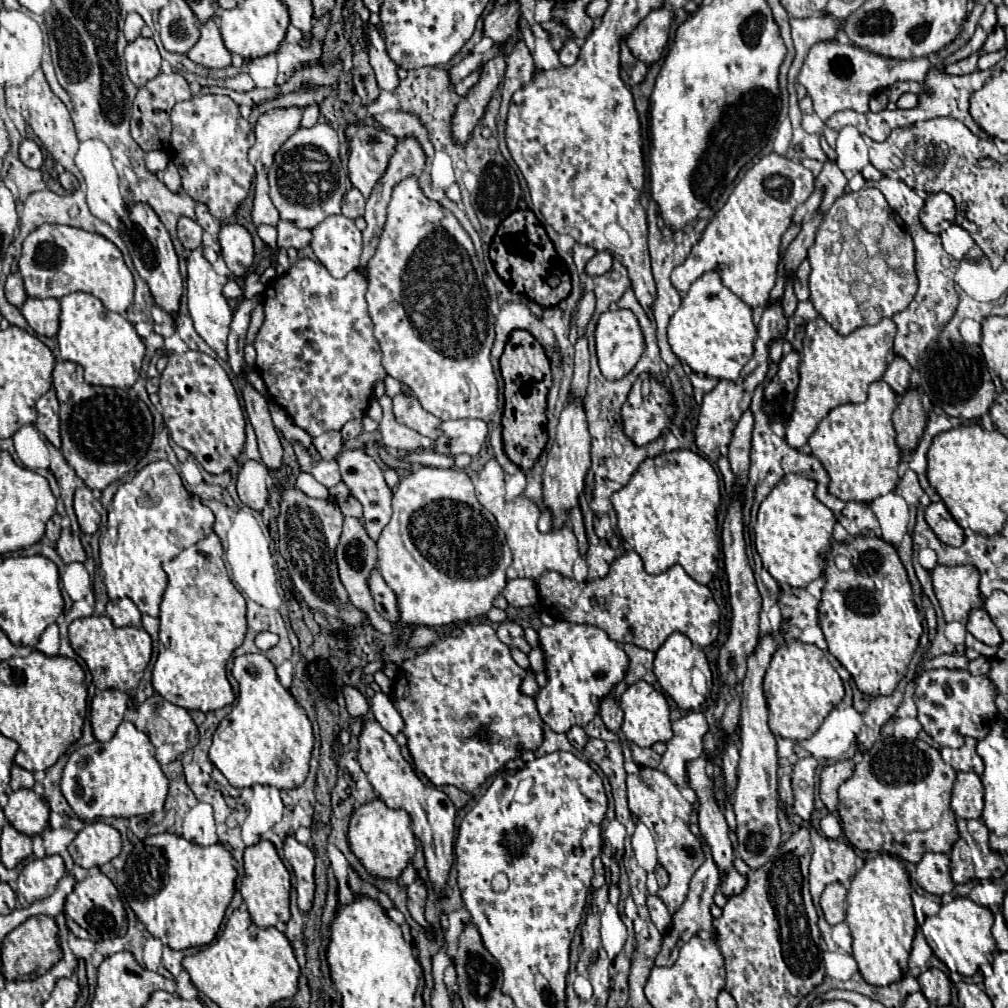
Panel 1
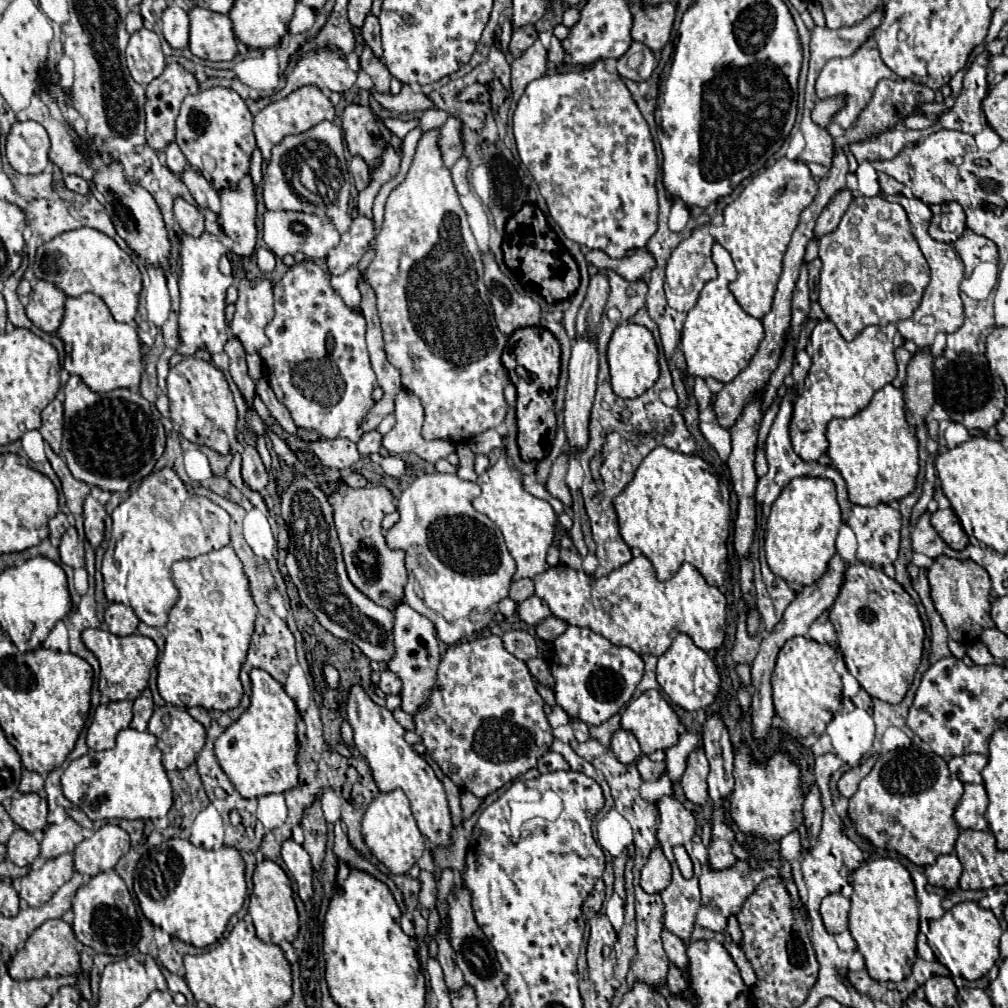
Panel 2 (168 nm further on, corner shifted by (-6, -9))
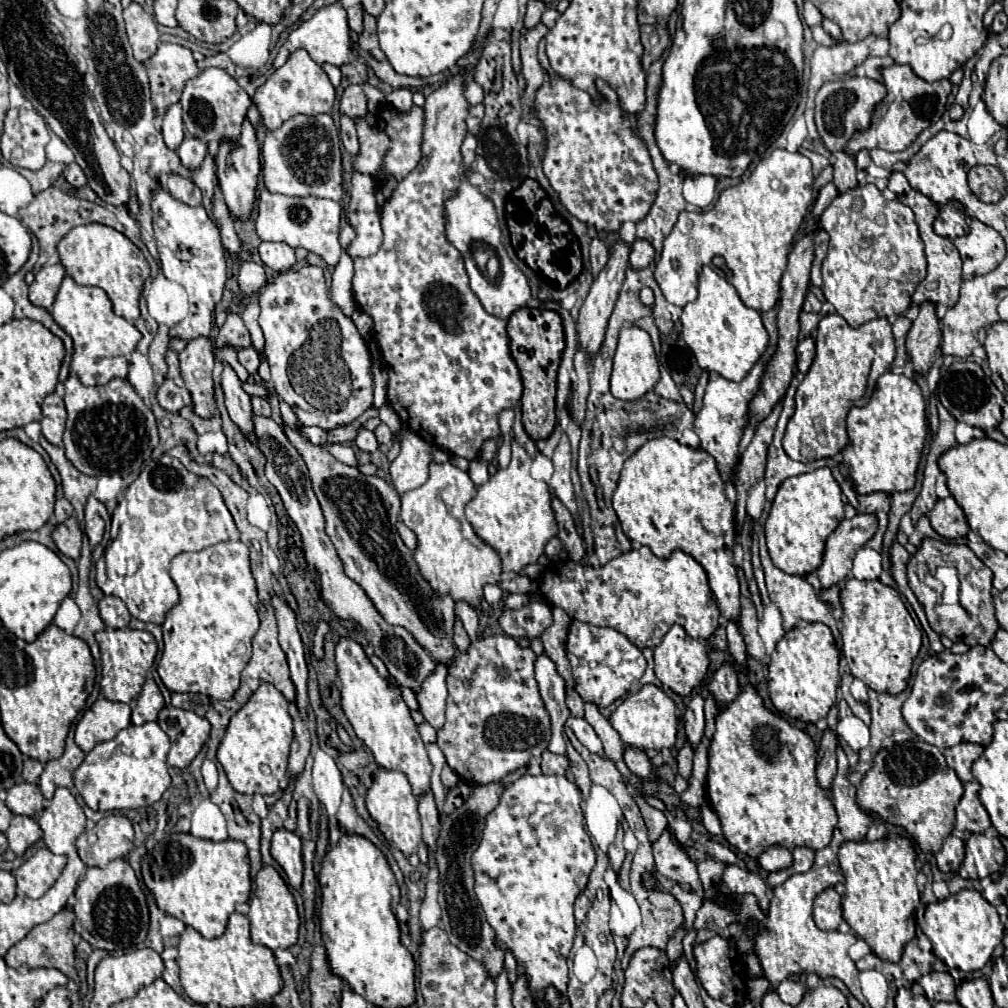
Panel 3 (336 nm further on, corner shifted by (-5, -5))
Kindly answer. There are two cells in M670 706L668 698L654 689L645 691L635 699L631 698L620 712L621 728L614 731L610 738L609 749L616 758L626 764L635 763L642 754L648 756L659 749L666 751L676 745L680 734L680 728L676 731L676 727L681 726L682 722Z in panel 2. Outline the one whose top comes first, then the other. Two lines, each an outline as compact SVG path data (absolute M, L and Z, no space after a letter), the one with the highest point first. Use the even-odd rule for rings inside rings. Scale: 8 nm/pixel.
M649 689L640 697L631 698L631 701L621 710L621 728L624 728L625 731L631 731L636 737L643 755L648 756L659 749L666 751L677 744L680 728L676 731L676 727L681 726L682 722L670 706L668 698L662 692Z
M619 728L612 733L609 749L614 752L616 758L626 764L639 761L643 754L636 737L631 731L625 731L624 728Z

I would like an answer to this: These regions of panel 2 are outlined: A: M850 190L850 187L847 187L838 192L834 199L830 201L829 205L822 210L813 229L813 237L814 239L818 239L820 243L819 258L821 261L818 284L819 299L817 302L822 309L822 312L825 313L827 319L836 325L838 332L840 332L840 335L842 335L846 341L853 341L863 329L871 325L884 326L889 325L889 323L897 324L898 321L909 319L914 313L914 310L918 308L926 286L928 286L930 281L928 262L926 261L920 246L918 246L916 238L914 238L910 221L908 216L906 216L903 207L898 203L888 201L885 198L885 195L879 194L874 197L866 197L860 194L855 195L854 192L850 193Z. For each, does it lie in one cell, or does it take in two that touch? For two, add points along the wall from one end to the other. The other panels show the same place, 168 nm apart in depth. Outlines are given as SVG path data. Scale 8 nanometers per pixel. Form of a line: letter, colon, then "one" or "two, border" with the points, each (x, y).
A: two, border (854, 194), (838, 224), (830, 232), (827, 232), (818, 239)

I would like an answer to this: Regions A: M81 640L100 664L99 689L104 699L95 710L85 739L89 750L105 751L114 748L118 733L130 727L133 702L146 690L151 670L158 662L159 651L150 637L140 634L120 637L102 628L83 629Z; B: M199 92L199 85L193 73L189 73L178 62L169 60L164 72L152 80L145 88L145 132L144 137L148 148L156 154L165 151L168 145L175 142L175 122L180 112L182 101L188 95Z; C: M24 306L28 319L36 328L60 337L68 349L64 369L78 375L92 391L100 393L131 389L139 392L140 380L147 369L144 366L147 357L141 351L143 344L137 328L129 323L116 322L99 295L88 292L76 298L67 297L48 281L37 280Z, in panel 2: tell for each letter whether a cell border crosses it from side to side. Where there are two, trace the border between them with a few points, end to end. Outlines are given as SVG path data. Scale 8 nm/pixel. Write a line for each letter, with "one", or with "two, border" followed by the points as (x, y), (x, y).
A: two, border (104, 700), (129, 699), (133, 701)
B: one
C: two, border (67, 297), (63, 305), (63, 317), (55, 333)

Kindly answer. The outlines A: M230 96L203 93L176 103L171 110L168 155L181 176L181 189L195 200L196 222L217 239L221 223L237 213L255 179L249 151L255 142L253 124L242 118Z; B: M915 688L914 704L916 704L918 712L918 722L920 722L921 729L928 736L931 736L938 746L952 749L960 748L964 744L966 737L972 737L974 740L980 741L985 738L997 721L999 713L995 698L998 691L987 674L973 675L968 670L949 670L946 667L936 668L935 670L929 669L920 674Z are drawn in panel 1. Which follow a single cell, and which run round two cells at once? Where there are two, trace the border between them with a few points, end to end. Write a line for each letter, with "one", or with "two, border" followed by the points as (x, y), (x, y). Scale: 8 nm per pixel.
A: two, border (196, 202), (201, 201), (221, 222)
B: one

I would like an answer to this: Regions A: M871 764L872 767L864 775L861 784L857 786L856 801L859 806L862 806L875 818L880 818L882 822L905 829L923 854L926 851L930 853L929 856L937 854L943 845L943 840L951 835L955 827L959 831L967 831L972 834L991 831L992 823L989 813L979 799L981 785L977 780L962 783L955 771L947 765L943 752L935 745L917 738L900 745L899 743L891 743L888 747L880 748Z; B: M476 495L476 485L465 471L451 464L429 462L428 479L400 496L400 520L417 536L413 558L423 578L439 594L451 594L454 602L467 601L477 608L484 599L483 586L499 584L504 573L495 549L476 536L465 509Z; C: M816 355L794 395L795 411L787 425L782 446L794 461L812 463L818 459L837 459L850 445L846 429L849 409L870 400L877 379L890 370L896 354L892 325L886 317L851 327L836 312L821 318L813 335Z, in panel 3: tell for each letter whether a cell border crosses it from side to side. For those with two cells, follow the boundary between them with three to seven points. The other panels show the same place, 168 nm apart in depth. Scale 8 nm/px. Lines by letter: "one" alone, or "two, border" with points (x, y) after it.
A: two, border (963, 783), (963, 792), (955, 805), (955, 826)
B: one
C: one

